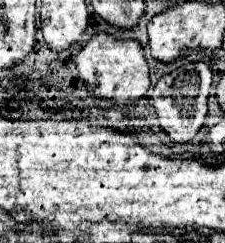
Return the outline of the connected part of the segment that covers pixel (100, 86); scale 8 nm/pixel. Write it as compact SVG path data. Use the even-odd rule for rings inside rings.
M98 32L80 48L74 62L86 88L94 90L94 96L98 98L112 98L118 104L128 100L136 102L138 98L146 96L146 90L150 86L148 64L138 40L118 40L106 32Z

